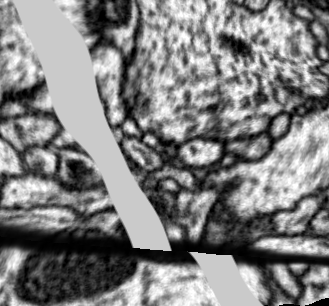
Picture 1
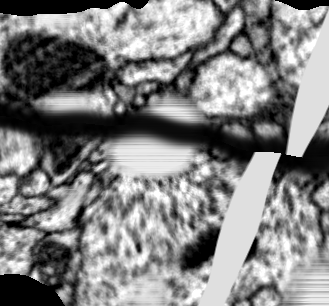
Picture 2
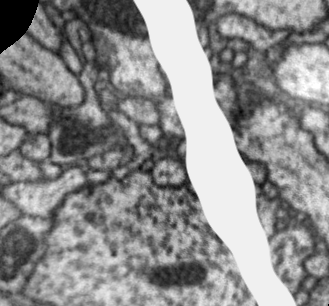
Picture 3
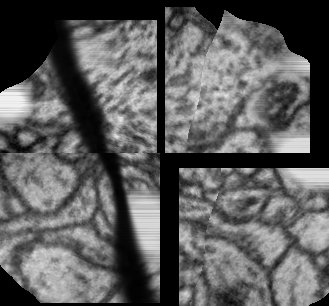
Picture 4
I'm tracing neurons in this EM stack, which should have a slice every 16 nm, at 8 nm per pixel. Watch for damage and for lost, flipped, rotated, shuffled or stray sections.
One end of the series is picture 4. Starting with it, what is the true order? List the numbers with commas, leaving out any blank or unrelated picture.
4, 1, 2, 3

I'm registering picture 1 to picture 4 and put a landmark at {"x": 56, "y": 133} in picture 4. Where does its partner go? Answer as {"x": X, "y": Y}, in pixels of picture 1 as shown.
{"x": 324, "y": 207}

